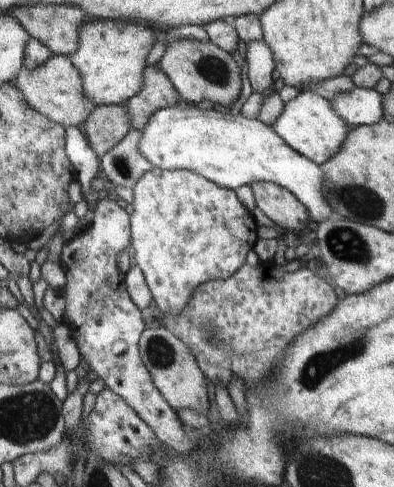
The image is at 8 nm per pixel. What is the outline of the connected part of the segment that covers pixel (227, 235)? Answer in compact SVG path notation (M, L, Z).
M153 168L147 173L144 173L139 181L133 187L134 199L129 205L130 213L130 234L131 234L131 256L132 262L137 264L143 272L147 285L152 293L152 299L159 306L163 313L180 314L180 311L188 304L189 298L192 296L193 290L206 281L211 280L226 280L230 278L240 267L245 263L247 253L254 248L255 242L258 240L257 229L258 226L253 220L251 211L239 201L235 190L223 189L216 183L201 177L199 174L193 173L189 170L162 170Z

